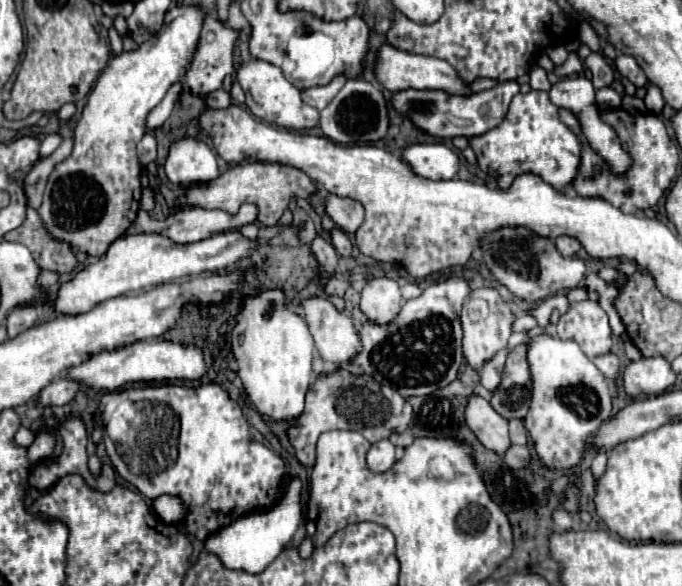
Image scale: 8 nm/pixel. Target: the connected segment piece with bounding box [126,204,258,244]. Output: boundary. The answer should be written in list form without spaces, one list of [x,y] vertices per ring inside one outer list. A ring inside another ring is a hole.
[[[242,204],[240,212],[236,216],[228,216],[226,212],[220,212],[220,210],[184,208],[184,210],[176,212],[174,216],[168,216],[164,222],[152,220],[146,210],[140,210],[138,212],[138,218],[128,228],[126,236],[132,236],[132,234],[152,234],[152,232],[156,232],[156,234],[162,234],[162,236],[178,242],[178,244],[192,244],[192,242],[200,242],[204,238],[210,238],[212,234],[218,234],[222,230],[230,230],[230,228],[240,228],[244,224],[252,224],[252,222],[256,222],[256,218],[258,218],[258,206],[256,204]]]

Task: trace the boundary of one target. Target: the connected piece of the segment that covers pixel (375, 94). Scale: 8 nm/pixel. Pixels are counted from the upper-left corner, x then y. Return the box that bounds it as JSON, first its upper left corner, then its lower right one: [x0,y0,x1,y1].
[320,78,388,144]

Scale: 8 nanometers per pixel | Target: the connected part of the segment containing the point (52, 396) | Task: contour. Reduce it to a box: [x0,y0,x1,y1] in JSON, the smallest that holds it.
[38,376,82,406]

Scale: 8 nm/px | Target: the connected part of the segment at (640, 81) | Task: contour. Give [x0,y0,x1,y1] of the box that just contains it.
[616,56,648,88]

